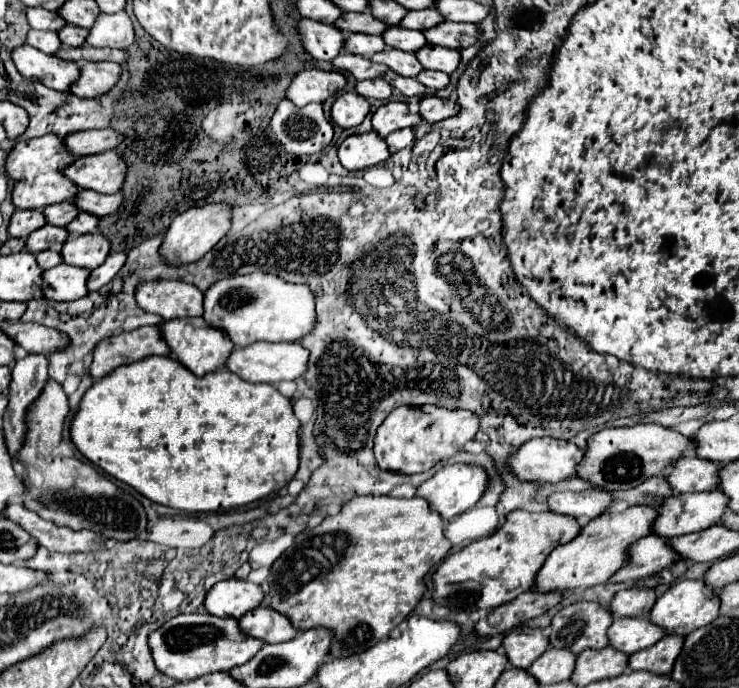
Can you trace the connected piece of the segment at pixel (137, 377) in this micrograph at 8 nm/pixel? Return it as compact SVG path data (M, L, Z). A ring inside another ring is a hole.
M149 356L93 382L73 418L71 438L95 466L133 486L151 502L183 512L219 512L273 496L295 476L299 426L291 400L271 384L249 384L227 368L199 378L169 356Z

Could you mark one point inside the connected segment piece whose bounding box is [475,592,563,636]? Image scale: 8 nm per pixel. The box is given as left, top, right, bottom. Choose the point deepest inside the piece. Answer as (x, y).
(530, 605)

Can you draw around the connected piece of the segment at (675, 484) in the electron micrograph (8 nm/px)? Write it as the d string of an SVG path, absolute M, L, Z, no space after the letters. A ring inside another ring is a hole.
M691 456L691 458L681 458L679 462L675 462L667 480L675 494L695 492L695 490L715 490L717 470L721 470L719 462Z

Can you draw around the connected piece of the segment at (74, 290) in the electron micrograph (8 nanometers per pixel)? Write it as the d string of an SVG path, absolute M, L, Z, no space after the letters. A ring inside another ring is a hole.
M61 262L59 266L43 272L41 276L43 298L51 302L69 302L83 298L87 294L87 278L89 270Z

